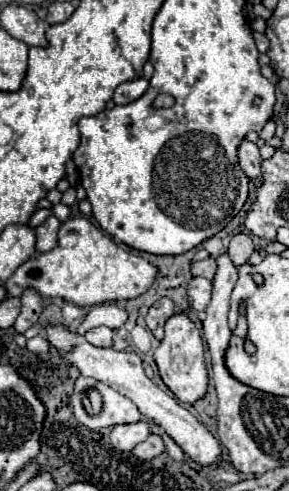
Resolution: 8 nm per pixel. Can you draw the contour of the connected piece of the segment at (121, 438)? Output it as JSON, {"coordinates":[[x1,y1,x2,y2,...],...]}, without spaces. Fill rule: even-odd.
{"coordinates":[[139,420,133,424,117,424,111,428,111,446,121,452,131,452,139,442,143,442,151,434,149,422]]}

